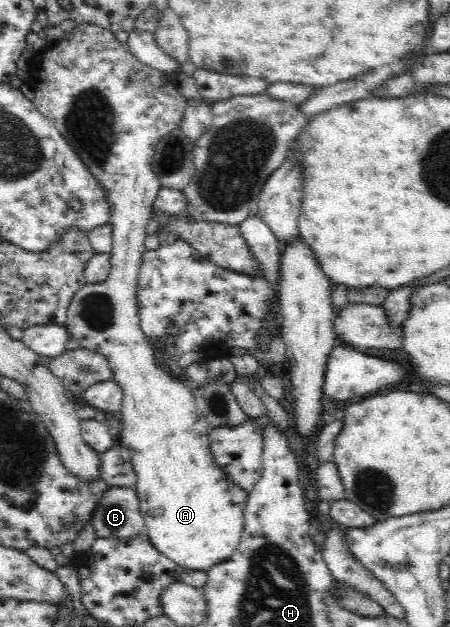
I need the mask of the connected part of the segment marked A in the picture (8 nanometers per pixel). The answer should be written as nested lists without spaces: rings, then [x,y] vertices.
[[[89,23],[78,24],[75,29],[66,33],[65,36],[56,42],[53,47],[50,47],[49,50],[43,49],[37,53],[30,64],[26,82],[27,87],[35,94],[33,102],[36,109],[44,115],[66,139],[68,139],[67,142],[70,143],[72,149],[80,155],[80,159],[84,162],[88,171],[100,182],[101,187],[103,187],[107,193],[107,198],[113,205],[111,211],[112,215],[109,221],[113,229],[112,249],[109,253],[111,255],[112,264],[110,275],[103,283],[87,283],[84,289],[80,289],[80,291],[76,293],[74,299],[72,299],[72,305],[70,305],[68,309],[68,321],[64,327],[69,331],[70,337],[78,340],[81,348],[101,354],[103,357],[110,360],[113,379],[122,388],[123,398],[120,410],[120,415],[122,415],[122,430],[120,432],[120,441],[122,441],[122,446],[128,448],[129,454],[131,455],[131,464],[136,476],[134,491],[136,492],[140,511],[145,521],[145,533],[150,543],[167,559],[176,563],[180,571],[192,570],[207,572],[214,567],[214,565],[227,561],[231,557],[230,555],[232,555],[239,546],[245,528],[243,511],[246,505],[248,492],[234,483],[213,459],[209,440],[210,430],[207,427],[205,418],[200,414],[200,411],[198,411],[192,399],[193,389],[184,386],[184,384],[178,382],[178,380],[172,378],[172,376],[166,374],[166,372],[160,370],[160,368],[156,366],[153,350],[149,347],[149,341],[147,341],[144,332],[140,330],[136,302],[138,269],[140,269],[140,257],[142,257],[142,253],[144,253],[145,239],[147,236],[144,229],[146,229],[146,225],[148,221],[150,221],[150,207],[152,207],[158,192],[162,188],[160,180],[153,170],[155,145],[165,135],[181,127],[184,112],[187,108],[187,99],[176,90],[177,86],[174,82],[174,76],[160,72],[158,69],[154,69],[148,65],[141,64],[138,59],[132,55],[132,52],[130,52],[128,44],[116,40],[113,32]]]

